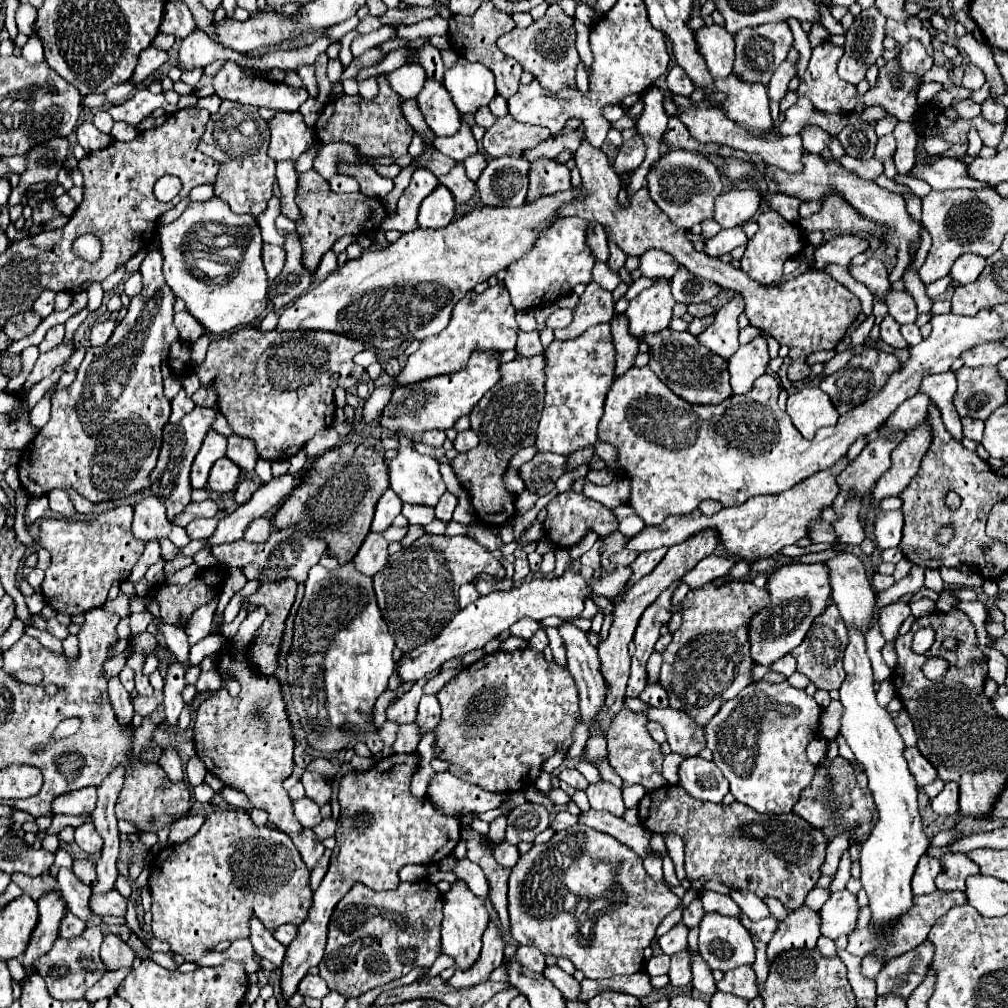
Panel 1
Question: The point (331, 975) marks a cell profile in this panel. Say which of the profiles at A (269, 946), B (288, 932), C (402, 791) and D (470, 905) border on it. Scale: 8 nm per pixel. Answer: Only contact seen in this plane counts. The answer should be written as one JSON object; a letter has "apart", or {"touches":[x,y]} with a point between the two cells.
{"A":"apart","B":"apart","C":{"touches":[340,900]},"D":{"touches":[440,925]}}

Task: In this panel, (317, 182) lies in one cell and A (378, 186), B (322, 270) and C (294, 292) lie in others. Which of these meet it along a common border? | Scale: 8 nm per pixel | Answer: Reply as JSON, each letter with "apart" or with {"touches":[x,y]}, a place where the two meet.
{"A":{"touches":[370,196]},"B":{"touches":[320,260]},"C":{"touches":[302,251]}}

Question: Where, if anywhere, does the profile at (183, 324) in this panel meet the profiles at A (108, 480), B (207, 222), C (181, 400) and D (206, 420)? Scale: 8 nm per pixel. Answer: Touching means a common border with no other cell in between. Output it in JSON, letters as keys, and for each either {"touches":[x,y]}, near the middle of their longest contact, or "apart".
{"A":{"touches":[175,326]},"B":{"touches":[197,320]},"C":"apart","D":"apart"}

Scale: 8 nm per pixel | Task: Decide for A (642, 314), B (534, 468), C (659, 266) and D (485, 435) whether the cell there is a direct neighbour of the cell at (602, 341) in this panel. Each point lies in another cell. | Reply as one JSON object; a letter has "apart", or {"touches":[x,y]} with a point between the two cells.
{"A":"apart","B":{"touches":[553,452]},"C":"apart","D":{"touches":[543,399]}}

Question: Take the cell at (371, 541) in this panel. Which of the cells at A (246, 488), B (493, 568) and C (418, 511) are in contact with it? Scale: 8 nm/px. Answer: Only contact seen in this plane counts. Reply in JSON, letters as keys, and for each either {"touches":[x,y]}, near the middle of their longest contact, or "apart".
{"A":"apart","B":{"touches":[382,568]},"C":"apart"}

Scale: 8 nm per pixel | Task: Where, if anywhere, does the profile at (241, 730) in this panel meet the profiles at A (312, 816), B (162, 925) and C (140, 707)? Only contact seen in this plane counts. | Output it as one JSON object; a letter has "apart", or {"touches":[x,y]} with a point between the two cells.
{"A":{"touches":[295,815]},"B":{"touches":[281,830]},"C":"apart"}

